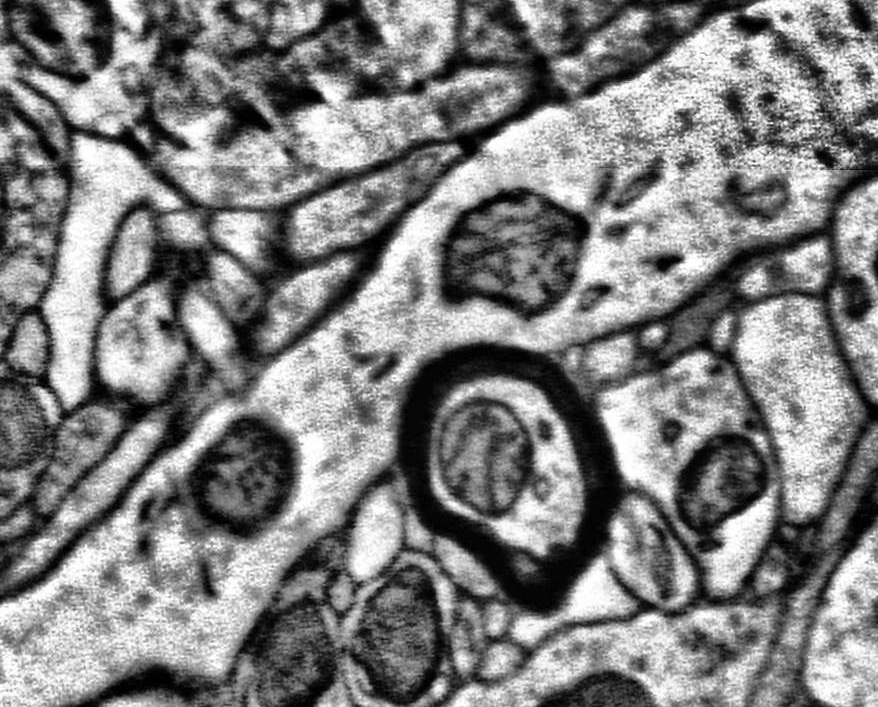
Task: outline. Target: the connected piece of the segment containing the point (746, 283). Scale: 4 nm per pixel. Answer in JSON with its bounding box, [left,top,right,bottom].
[740,238,838,302]

